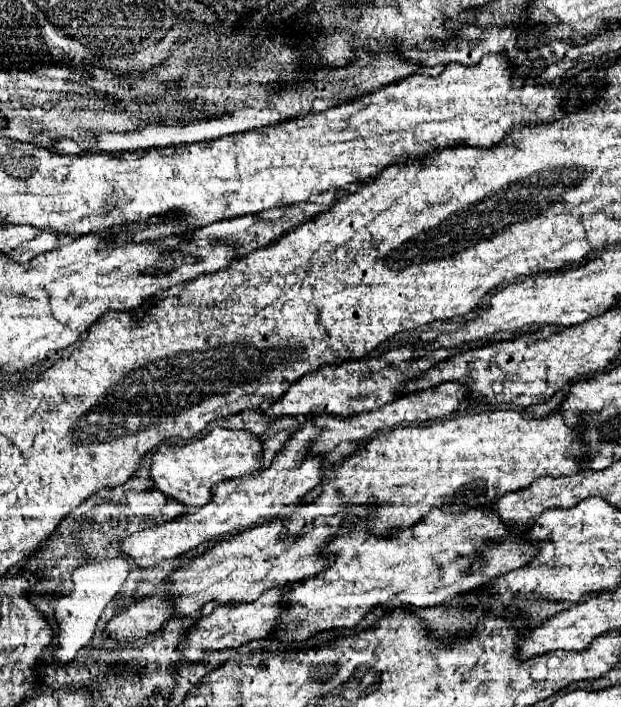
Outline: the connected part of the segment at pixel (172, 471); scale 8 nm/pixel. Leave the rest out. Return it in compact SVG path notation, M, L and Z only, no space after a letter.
M211 429L201 441L167 447L161 445L153 455L151 479L155 487L185 505L205 505L211 501L211 489L219 481L255 473L263 465L263 445L257 435L241 429Z

